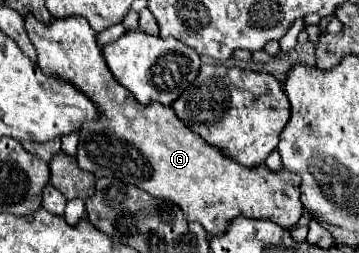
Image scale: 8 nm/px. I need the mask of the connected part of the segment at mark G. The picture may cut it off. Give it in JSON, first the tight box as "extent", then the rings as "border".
{"extent":[24,16,302,236],"border":[[[26,16],[24,22],[26,22],[28,36],[36,46],[38,66],[44,72],[50,72],[50,76],[62,76],[62,80],[70,80],[72,84],[76,84],[76,88],[80,92],[86,92],[86,96],[90,96],[90,100],[94,100],[94,104],[98,104],[98,110],[102,112],[102,116],[94,120],[94,124],[82,124],[80,144],[76,152],[76,160],[80,168],[92,172],[98,178],[102,176],[118,178],[122,182],[142,188],[144,192],[156,198],[166,198],[174,202],[176,206],[180,206],[186,220],[200,222],[208,232],[208,236],[222,234],[228,222],[234,220],[236,216],[274,220],[282,228],[296,226],[296,222],[302,216],[302,202],[300,202],[300,178],[294,172],[290,170],[270,172],[264,164],[256,168],[240,166],[238,162],[222,156],[222,152],[218,152],[214,146],[204,142],[190,128],[186,128],[184,122],[178,120],[178,116],[172,112],[170,106],[166,108],[162,104],[150,104],[150,106],[138,104],[134,96],[114,80],[110,70],[106,70],[106,62],[96,42],[96,34],[92,32],[86,18],[74,16],[64,20],[52,20],[50,26],[44,26],[34,16]]]}

